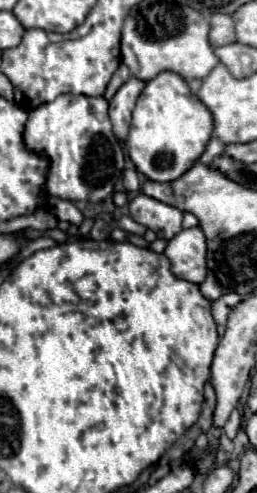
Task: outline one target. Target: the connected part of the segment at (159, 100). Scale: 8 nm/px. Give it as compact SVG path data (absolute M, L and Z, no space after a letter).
M160 72L146 82L132 112L132 126L126 138L128 154L140 174L154 182L178 180L206 150L214 132L210 110L188 90L182 76Z

